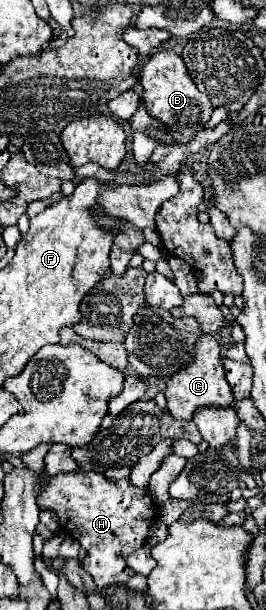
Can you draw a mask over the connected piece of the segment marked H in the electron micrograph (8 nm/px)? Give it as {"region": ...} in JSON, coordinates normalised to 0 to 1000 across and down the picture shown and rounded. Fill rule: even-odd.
{"region":[[[226,775],[165,785],[135,818],[150,834],[188,834],[226,851],[226,867],[331,903],[308,920],[368,962],[414,956],[474,956],[504,936],[474,926],[474,913],[526,900],[556,884],[556,867],[586,854],[579,825],[549,798],[496,798],[466,789],[414,789],[383,775]]]}

